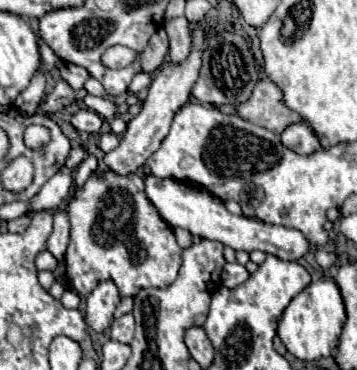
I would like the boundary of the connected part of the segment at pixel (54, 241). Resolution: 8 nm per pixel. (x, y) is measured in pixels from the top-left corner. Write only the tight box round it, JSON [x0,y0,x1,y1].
[48,208,68,262]

